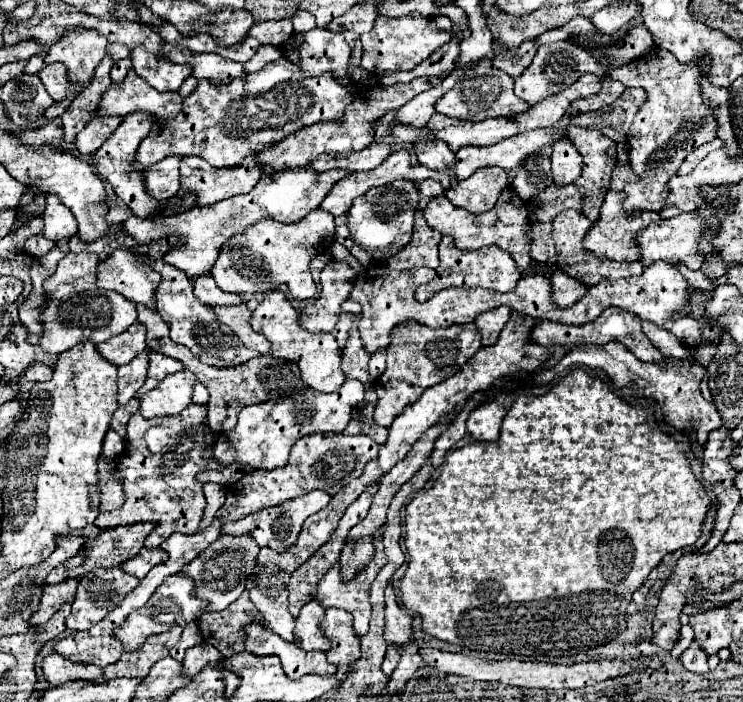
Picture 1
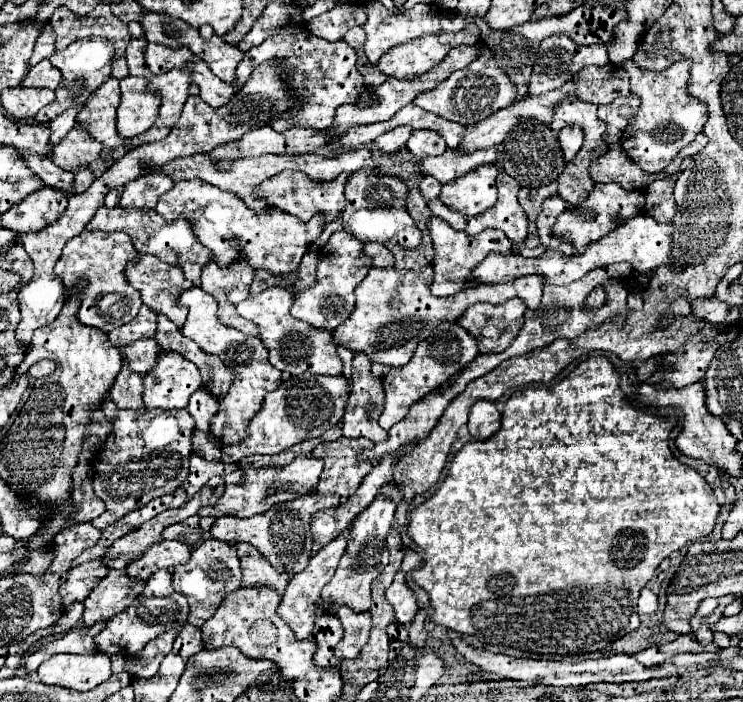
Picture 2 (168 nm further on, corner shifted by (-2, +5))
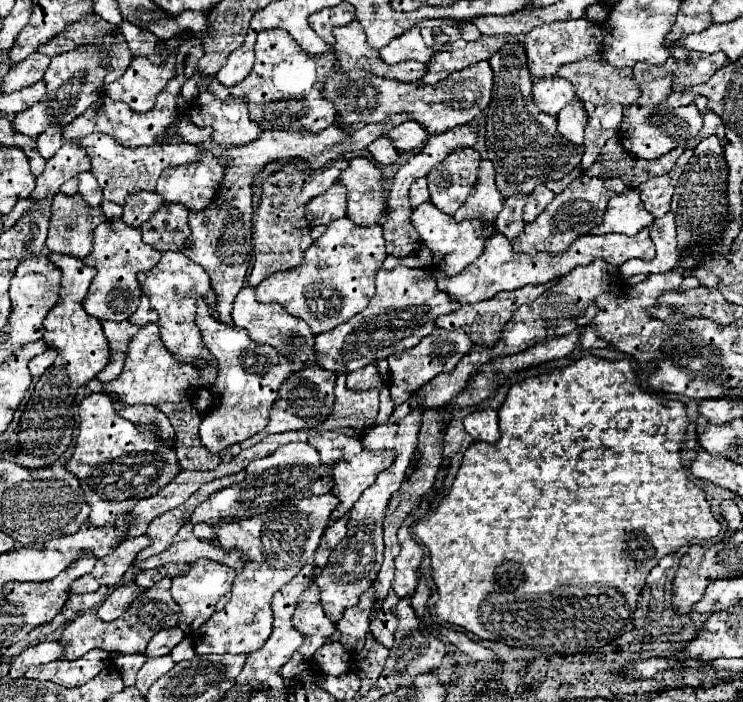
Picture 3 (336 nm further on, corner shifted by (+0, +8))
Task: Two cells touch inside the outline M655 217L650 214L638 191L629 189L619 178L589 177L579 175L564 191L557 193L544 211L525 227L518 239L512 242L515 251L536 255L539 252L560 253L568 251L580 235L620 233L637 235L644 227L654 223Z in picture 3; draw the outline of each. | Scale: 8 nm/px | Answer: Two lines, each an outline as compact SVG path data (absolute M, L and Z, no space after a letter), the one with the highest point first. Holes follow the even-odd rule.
M579 175L564 191L557 193L544 211L525 227L518 239L512 242L515 251L536 255L539 252L560 253L568 251L580 235L591 234L602 223L604 213L613 195L624 194L628 187L619 178L589 177Z
M628 188L624 194L610 198L602 223L594 227L591 234L620 233L634 236L642 228L651 226L654 220L655 217L642 204L638 191Z

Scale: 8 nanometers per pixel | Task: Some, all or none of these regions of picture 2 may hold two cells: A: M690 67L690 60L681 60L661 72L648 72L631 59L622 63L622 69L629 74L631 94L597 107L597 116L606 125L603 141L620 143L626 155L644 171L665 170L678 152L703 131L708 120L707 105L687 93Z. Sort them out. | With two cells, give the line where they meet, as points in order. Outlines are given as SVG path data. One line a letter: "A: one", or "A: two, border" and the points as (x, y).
A: two, border (631, 93), (640, 102), (635, 114), (623, 129), (623, 133), (618, 140), (619, 142)

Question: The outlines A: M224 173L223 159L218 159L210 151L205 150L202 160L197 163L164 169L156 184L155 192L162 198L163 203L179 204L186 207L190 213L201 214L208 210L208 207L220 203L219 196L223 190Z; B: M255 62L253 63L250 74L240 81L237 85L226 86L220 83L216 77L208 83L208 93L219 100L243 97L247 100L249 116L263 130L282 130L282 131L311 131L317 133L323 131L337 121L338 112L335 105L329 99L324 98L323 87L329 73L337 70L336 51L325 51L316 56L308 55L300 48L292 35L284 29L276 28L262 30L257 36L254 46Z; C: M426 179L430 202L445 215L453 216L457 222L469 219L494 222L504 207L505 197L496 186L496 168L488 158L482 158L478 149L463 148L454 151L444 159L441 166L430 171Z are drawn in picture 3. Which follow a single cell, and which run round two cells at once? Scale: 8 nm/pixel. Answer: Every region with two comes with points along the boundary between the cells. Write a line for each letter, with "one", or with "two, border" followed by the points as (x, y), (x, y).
A: one
B: one
C: two, border (483, 158), (479, 162), (478, 181), (474, 189), (453, 216)

